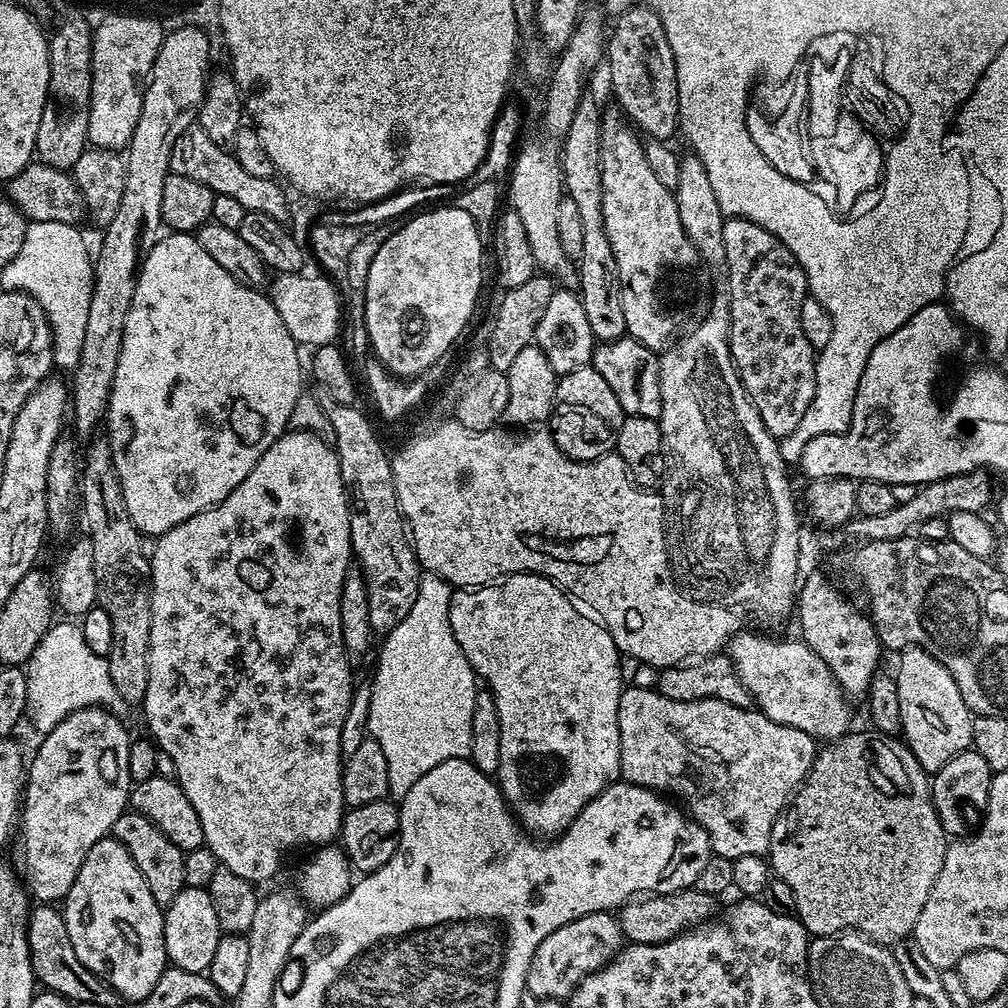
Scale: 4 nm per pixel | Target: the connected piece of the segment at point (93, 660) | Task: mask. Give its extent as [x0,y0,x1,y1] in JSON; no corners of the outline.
[26,622,121,734]

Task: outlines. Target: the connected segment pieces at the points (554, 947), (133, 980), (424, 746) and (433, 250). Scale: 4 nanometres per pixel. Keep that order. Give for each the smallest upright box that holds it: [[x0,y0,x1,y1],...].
[[524,912,625,1000],[62,838,169,1002],[368,572,478,798],[364,206,486,378]]

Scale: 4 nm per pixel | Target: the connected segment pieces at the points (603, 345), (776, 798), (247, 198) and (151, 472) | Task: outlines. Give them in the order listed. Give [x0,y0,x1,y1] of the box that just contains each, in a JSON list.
[[590,334,662,419],[618,686,818,861],[170,126,288,225],[106,231,302,538]]

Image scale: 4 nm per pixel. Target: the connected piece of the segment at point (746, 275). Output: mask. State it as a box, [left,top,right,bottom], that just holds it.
[722,216,818,438]

